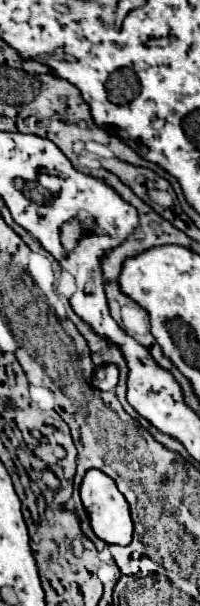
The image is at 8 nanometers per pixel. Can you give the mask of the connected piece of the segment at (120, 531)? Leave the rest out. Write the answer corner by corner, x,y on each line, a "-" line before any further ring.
90,469
80,485
80,497
82,497
82,503
88,511
88,515
90,515
92,529
102,541
106,541
110,545
130,545
132,533
134,533
134,523
130,517
128,501
106,473
102,473
98,469

